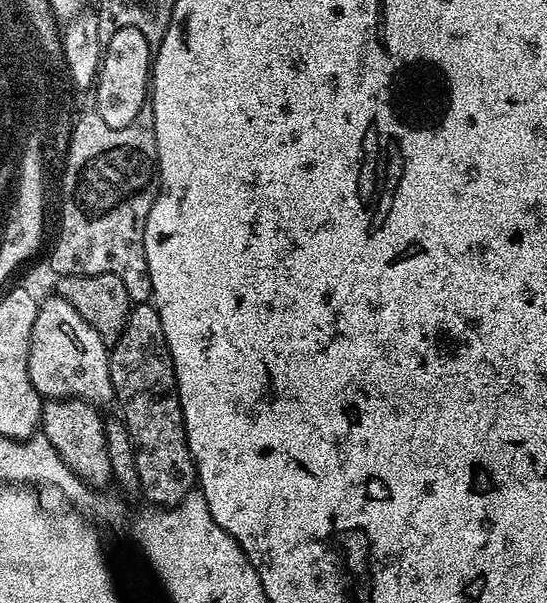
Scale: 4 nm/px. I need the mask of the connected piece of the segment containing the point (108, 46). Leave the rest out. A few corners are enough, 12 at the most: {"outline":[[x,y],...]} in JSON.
{"outline":[[123,24],[104,45],[96,103],[130,125],[146,105],[152,44]]}

